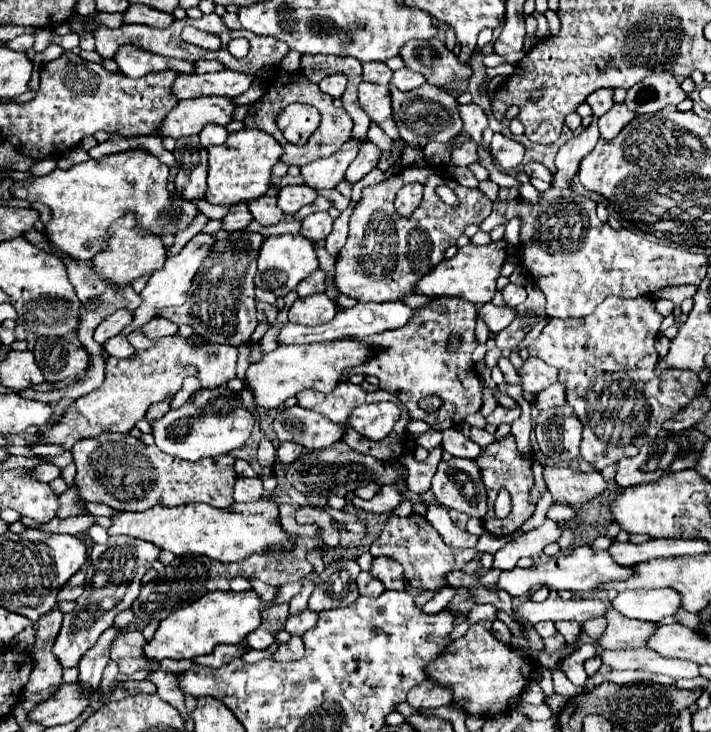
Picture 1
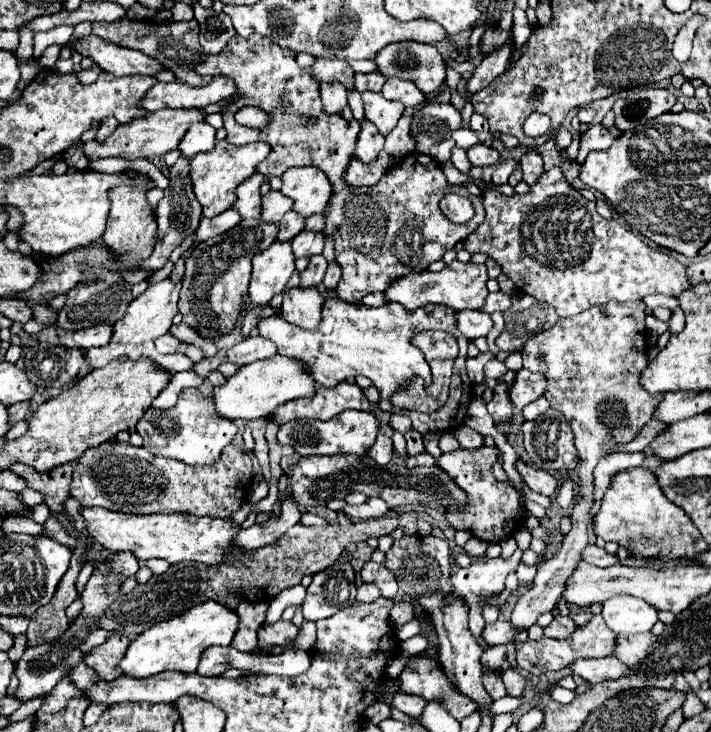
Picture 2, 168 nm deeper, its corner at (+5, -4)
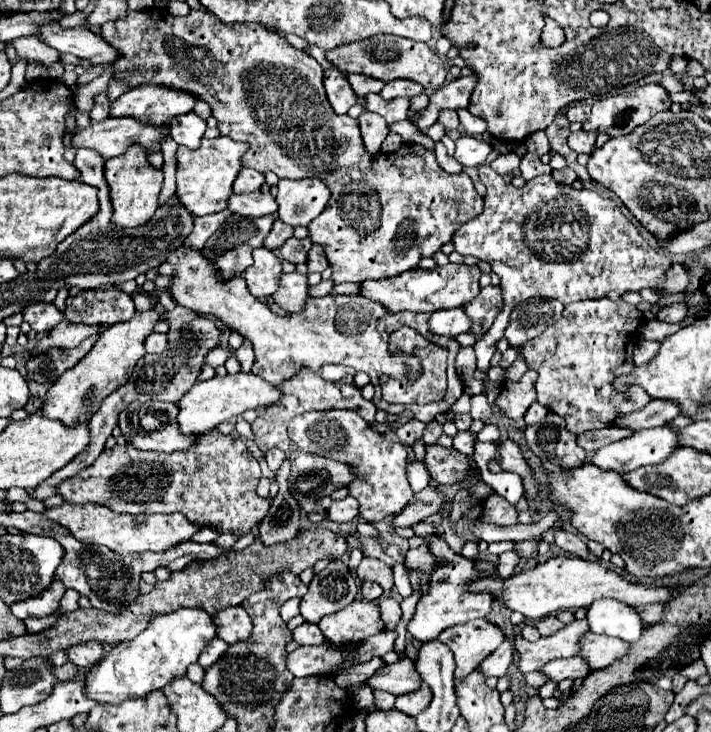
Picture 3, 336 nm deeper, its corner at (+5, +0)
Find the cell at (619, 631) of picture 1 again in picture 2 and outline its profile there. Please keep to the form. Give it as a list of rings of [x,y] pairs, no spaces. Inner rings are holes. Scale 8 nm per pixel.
[[[600,614],[592,616],[590,622],[586,622],[584,626],[578,626],[574,630],[574,634],[570,634],[566,640],[552,640],[542,636],[540,640],[526,640],[522,644],[522,648],[518,650],[518,666],[530,674],[544,674],[546,670],[562,670],[566,668],[570,662],[578,660],[578,658],[604,658],[610,656],[614,650],[614,638],[616,634],[604,624],[604,618]]]

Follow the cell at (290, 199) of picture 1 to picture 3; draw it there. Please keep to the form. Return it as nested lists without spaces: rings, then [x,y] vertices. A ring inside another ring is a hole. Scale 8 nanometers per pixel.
[[[258,190],[258,192],[246,194],[246,196],[232,194],[228,208],[230,208],[234,214],[256,218],[256,216],[276,214],[276,212],[278,212],[278,202],[276,202],[276,198],[274,198],[270,192],[260,192],[260,190]]]

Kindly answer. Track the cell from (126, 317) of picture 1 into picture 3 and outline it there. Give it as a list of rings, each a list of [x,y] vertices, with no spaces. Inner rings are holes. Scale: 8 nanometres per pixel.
[[[62,318],[60,324],[56,324],[32,350],[32,354],[42,354],[48,348],[74,348],[78,346],[84,338],[88,336],[96,336],[100,334],[102,328],[100,326],[84,326],[84,324],[72,324],[66,322],[66,318]]]

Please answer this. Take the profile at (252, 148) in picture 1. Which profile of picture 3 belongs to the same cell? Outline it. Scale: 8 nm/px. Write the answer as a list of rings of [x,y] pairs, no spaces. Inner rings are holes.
[[[218,136],[212,140],[204,140],[202,148],[190,150],[186,146],[178,148],[178,188],[176,194],[190,208],[194,216],[206,216],[216,214],[228,206],[228,198],[232,194],[232,184],[242,168],[242,156],[246,154],[246,148],[250,148],[244,142],[230,140],[226,136]]]

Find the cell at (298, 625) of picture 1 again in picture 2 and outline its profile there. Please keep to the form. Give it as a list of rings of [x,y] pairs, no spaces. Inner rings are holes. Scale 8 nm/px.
[[[286,620],[276,624],[262,624],[262,630],[258,630],[258,648],[254,648],[254,654],[270,652],[272,646],[286,646],[298,636],[298,632],[300,628]]]

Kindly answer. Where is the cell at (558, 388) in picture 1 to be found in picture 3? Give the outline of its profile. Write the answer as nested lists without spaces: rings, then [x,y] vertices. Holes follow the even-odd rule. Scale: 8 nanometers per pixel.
[[[534,402],[530,408],[528,408],[528,412],[526,412],[526,416],[524,416],[524,422],[530,426],[530,424],[538,424],[538,422],[542,422],[542,418],[546,416],[546,408],[542,408],[542,404],[538,404],[538,402]]]

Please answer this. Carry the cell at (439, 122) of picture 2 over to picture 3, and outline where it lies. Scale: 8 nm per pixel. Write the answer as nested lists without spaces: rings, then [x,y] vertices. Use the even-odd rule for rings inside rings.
[[[442,110],[438,116],[438,122],[446,128],[446,130],[454,130],[458,128],[458,116],[454,110]]]

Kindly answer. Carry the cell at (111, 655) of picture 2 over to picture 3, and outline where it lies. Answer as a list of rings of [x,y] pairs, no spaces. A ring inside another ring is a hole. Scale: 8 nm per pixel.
[[[96,640],[94,642],[88,642],[88,644],[76,644],[74,648],[68,650],[68,658],[70,662],[74,662],[78,668],[92,668],[98,660],[102,660],[104,656],[104,646],[98,644]]]

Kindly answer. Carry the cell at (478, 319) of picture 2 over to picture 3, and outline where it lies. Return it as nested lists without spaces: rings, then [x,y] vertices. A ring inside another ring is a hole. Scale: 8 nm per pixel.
[[[462,308],[434,312],[430,318],[430,330],[442,336],[458,336],[462,332],[470,332],[472,320],[466,316]]]

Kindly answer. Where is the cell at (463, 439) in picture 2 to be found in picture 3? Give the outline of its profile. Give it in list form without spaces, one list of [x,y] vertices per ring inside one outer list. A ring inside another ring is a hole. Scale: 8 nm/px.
[[[470,430],[458,432],[458,434],[454,436],[454,448],[456,448],[458,452],[472,454],[472,452],[474,452],[474,444],[476,444],[476,440],[478,440],[478,436],[476,436],[474,432],[470,432]]]

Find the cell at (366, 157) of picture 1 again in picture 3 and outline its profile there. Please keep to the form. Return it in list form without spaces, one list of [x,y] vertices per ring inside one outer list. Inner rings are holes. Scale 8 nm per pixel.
[[[364,110],[358,118],[360,122],[360,130],[362,130],[362,140],[368,152],[380,152],[380,146],[384,142],[384,138],[388,136],[388,126],[384,122],[382,116]]]

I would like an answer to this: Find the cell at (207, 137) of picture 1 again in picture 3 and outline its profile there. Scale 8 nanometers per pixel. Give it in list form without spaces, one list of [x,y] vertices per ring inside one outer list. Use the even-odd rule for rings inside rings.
[[[194,112],[182,114],[182,116],[174,116],[170,120],[172,132],[170,136],[188,148],[200,148],[204,132],[206,132],[206,120],[202,120],[200,116],[196,116]]]

